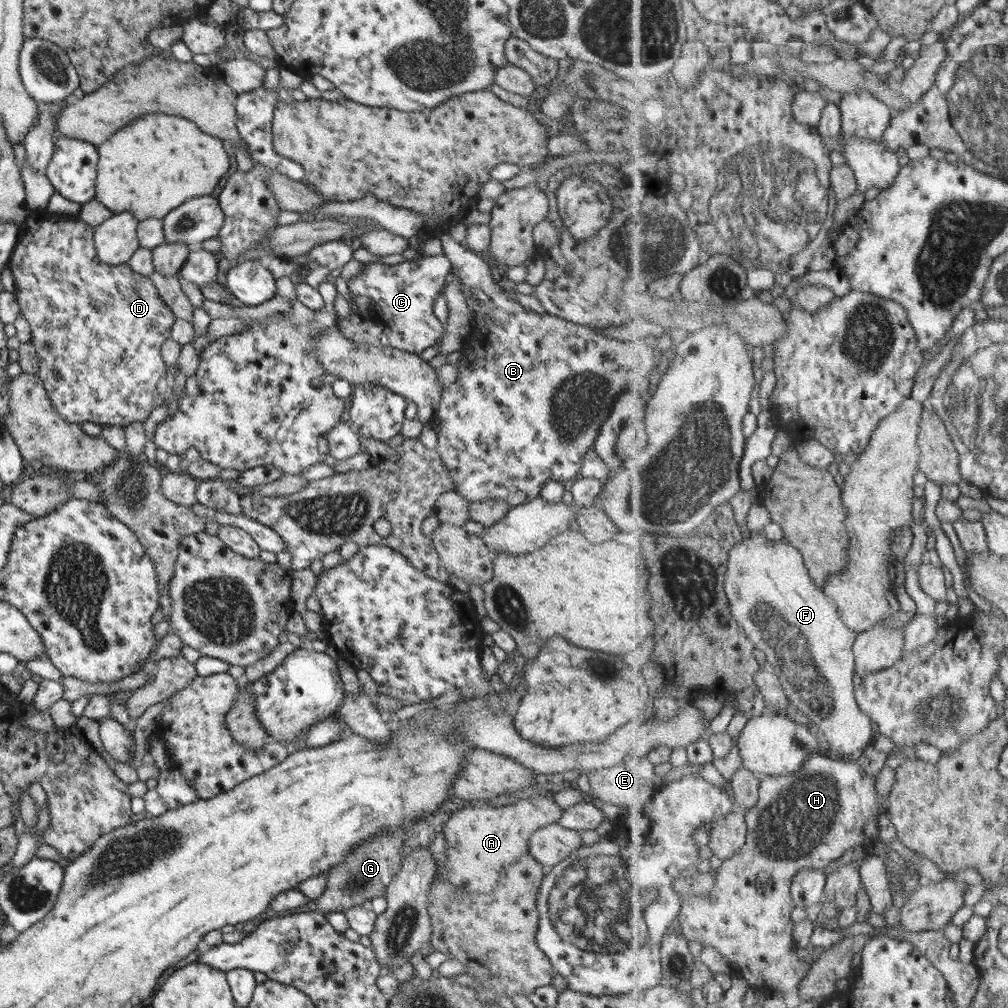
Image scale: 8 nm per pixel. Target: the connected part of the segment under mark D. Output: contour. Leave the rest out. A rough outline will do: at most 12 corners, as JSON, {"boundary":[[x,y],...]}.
{"boundary":[[29,210],[7,267],[70,423],[145,420],[176,319]]}

